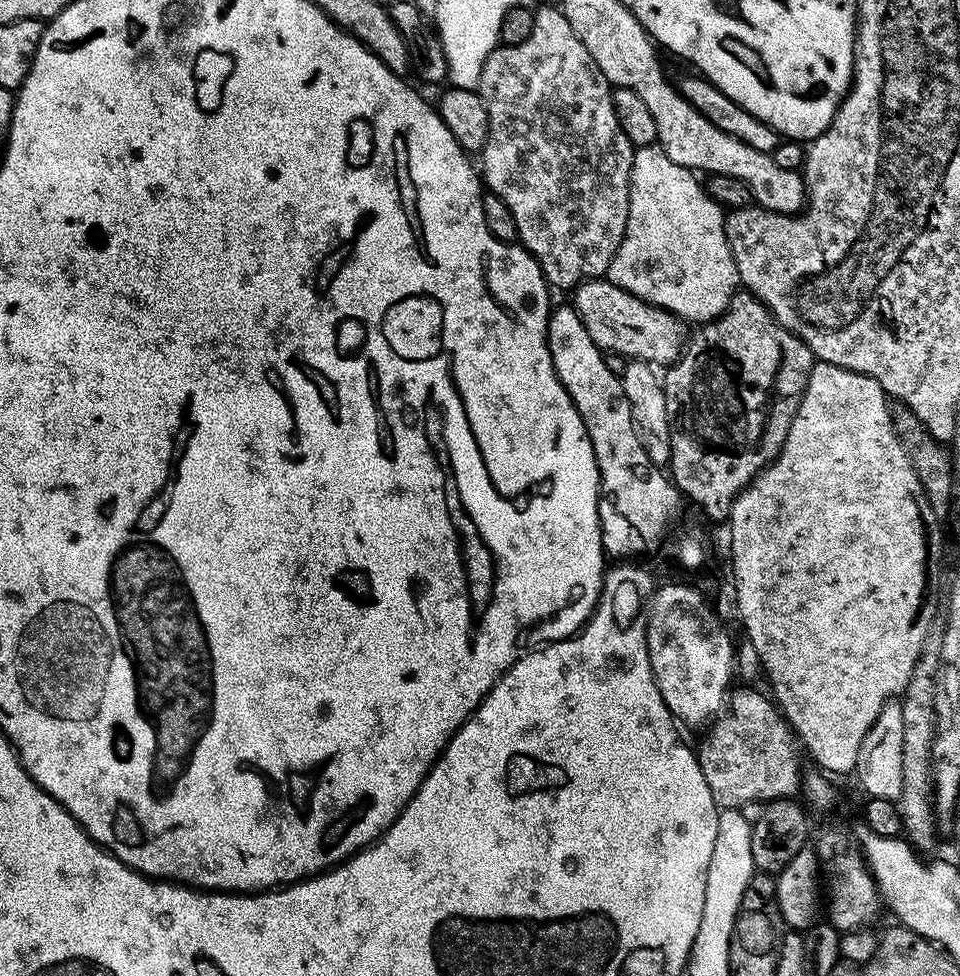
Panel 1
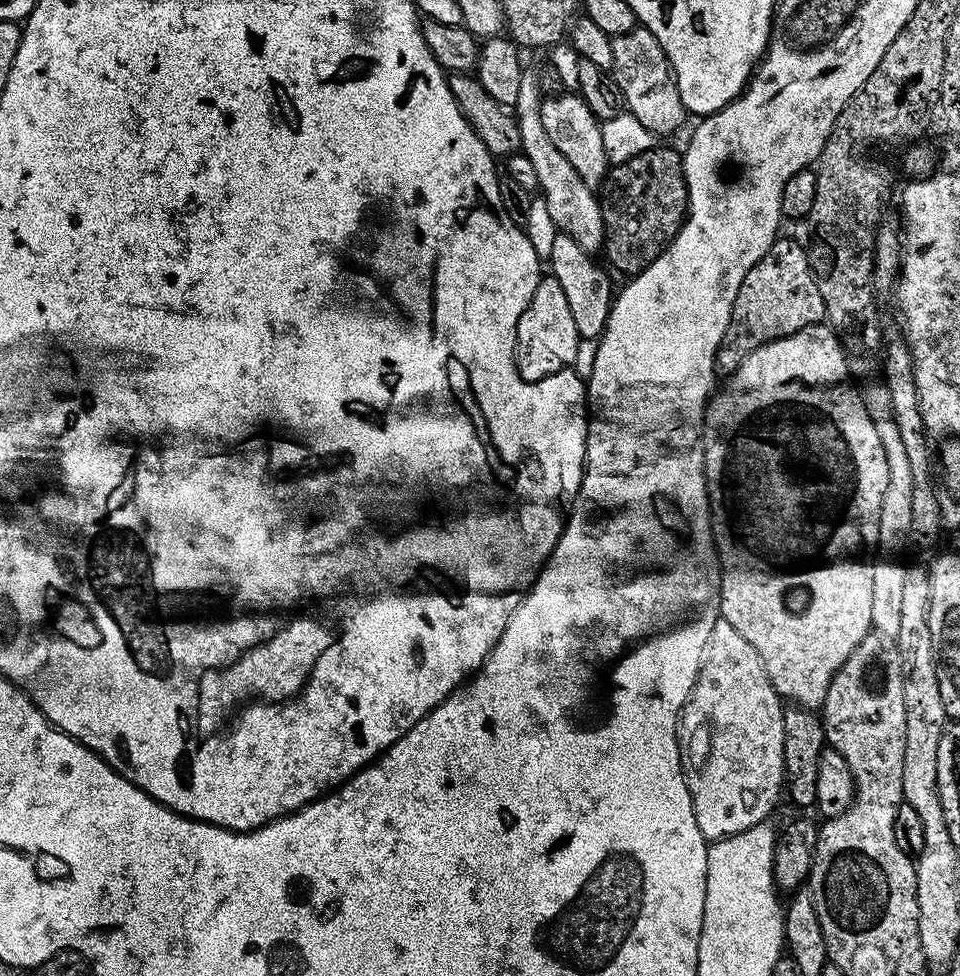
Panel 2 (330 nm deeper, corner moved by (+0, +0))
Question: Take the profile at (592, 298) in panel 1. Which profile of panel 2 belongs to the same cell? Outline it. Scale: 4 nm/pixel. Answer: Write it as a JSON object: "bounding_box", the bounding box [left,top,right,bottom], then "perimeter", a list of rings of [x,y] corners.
{"bounding_box":[516,274,582,380],"perimeter":[[[551,274],[541,275],[538,290],[530,298],[530,306],[518,318],[516,331],[516,369],[523,380],[538,380],[571,369],[580,356],[582,339],[574,324],[573,313],[561,283]]]}

